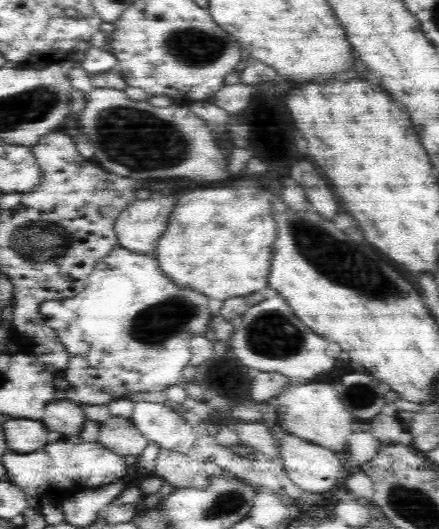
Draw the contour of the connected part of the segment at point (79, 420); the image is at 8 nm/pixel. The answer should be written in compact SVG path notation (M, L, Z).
M59 399L45 407L45 414L41 419L48 431L63 432L63 434L79 434L84 428L87 416L81 406Z

